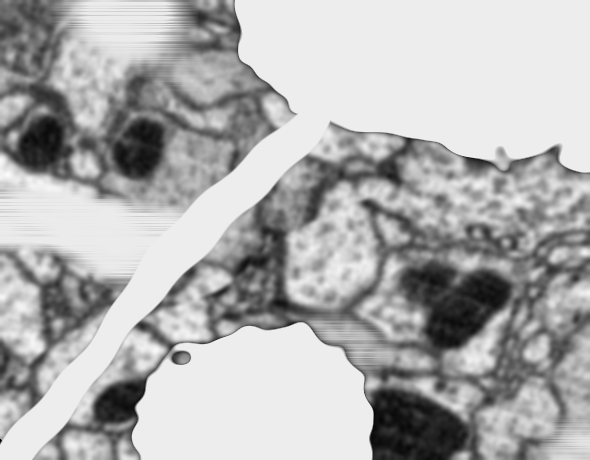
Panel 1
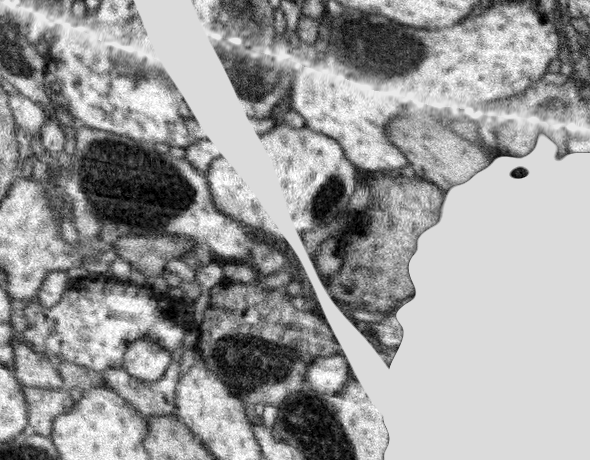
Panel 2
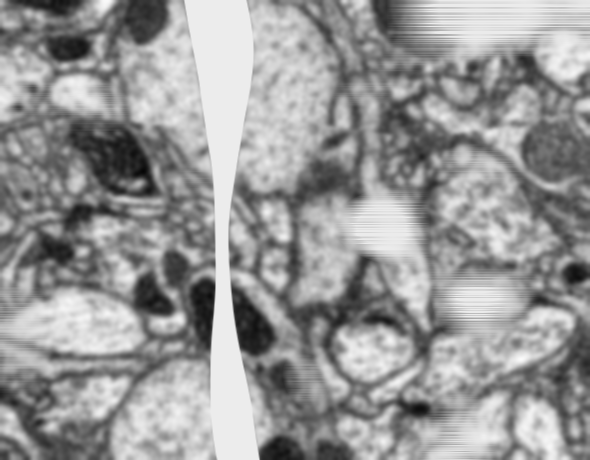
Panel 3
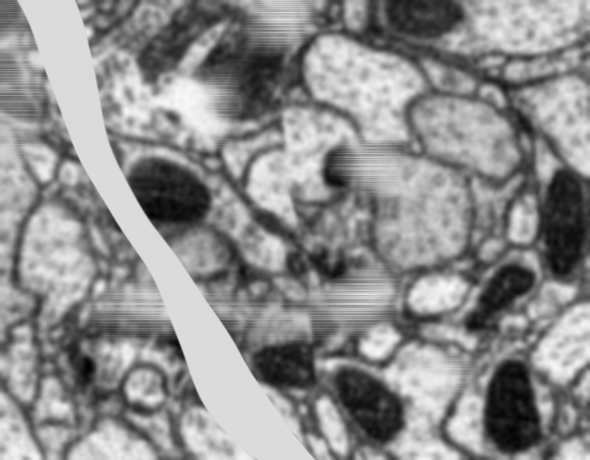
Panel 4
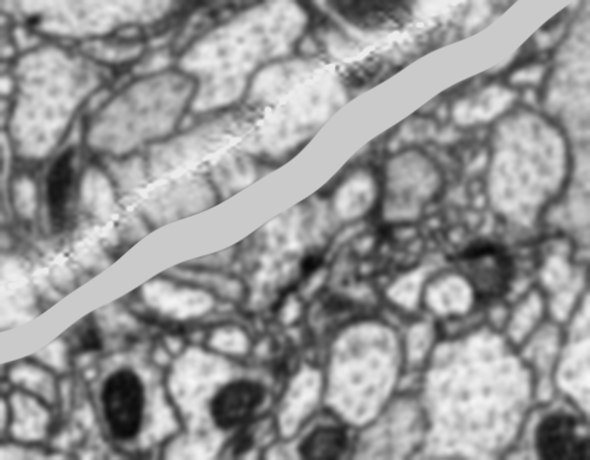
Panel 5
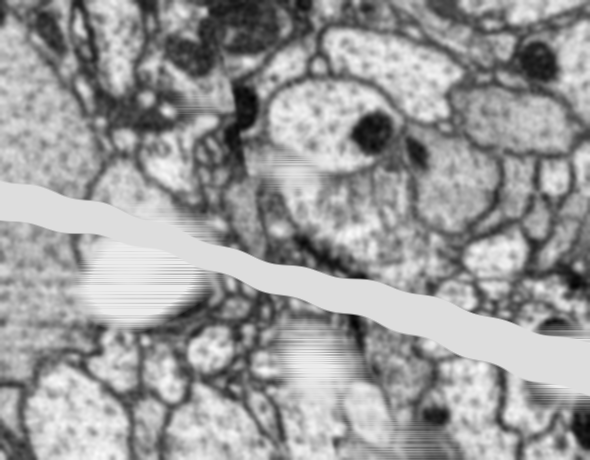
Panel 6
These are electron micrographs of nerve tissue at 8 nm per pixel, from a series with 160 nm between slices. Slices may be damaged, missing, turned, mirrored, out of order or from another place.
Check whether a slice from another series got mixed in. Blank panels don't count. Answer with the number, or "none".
3

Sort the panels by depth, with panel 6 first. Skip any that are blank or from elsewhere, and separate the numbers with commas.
6, 5, 4, 2, 1

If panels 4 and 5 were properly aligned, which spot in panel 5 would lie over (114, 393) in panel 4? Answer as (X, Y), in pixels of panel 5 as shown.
(481, 315)

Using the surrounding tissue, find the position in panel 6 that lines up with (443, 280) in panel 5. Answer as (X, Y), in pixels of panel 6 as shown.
(212, 352)

